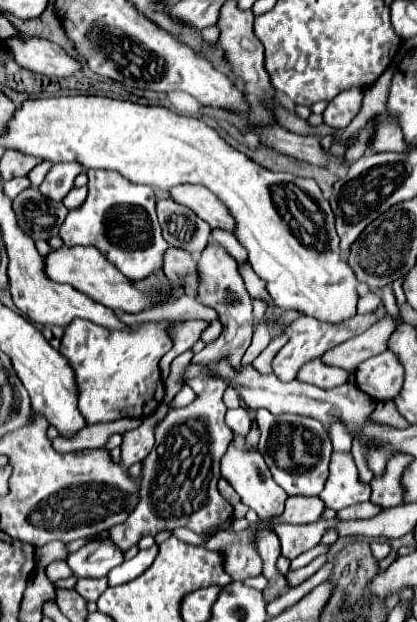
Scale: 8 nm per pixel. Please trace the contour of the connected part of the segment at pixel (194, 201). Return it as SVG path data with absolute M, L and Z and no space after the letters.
M197 184L175 186L175 188L171 188L171 196L179 204L191 208L211 228L235 232L235 222L229 214L229 210L223 206L223 202L217 196L213 196L209 190L205 190L205 186L197 186Z

